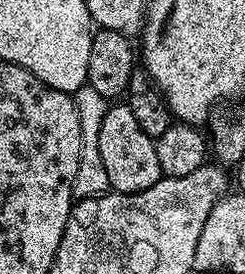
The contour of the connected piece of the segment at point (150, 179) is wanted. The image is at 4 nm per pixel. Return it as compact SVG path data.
M126 104L108 105L107 115L101 124L99 147L101 160L105 164L105 173L109 175L109 184L114 193L145 192L145 188L153 188L153 184L157 184L159 179L164 177L161 164L157 161L155 139L141 129L141 124L137 124L133 112Z

